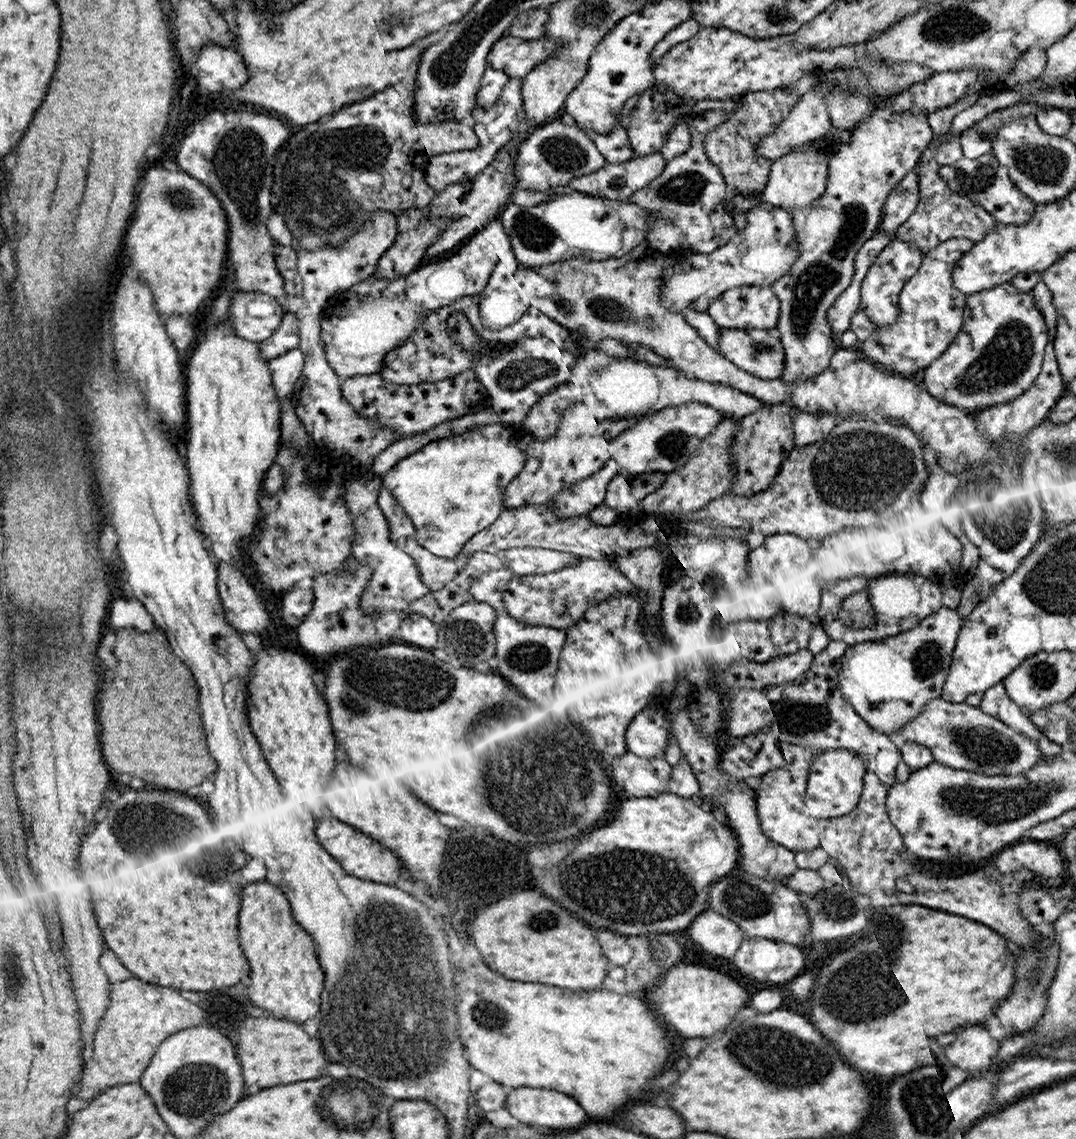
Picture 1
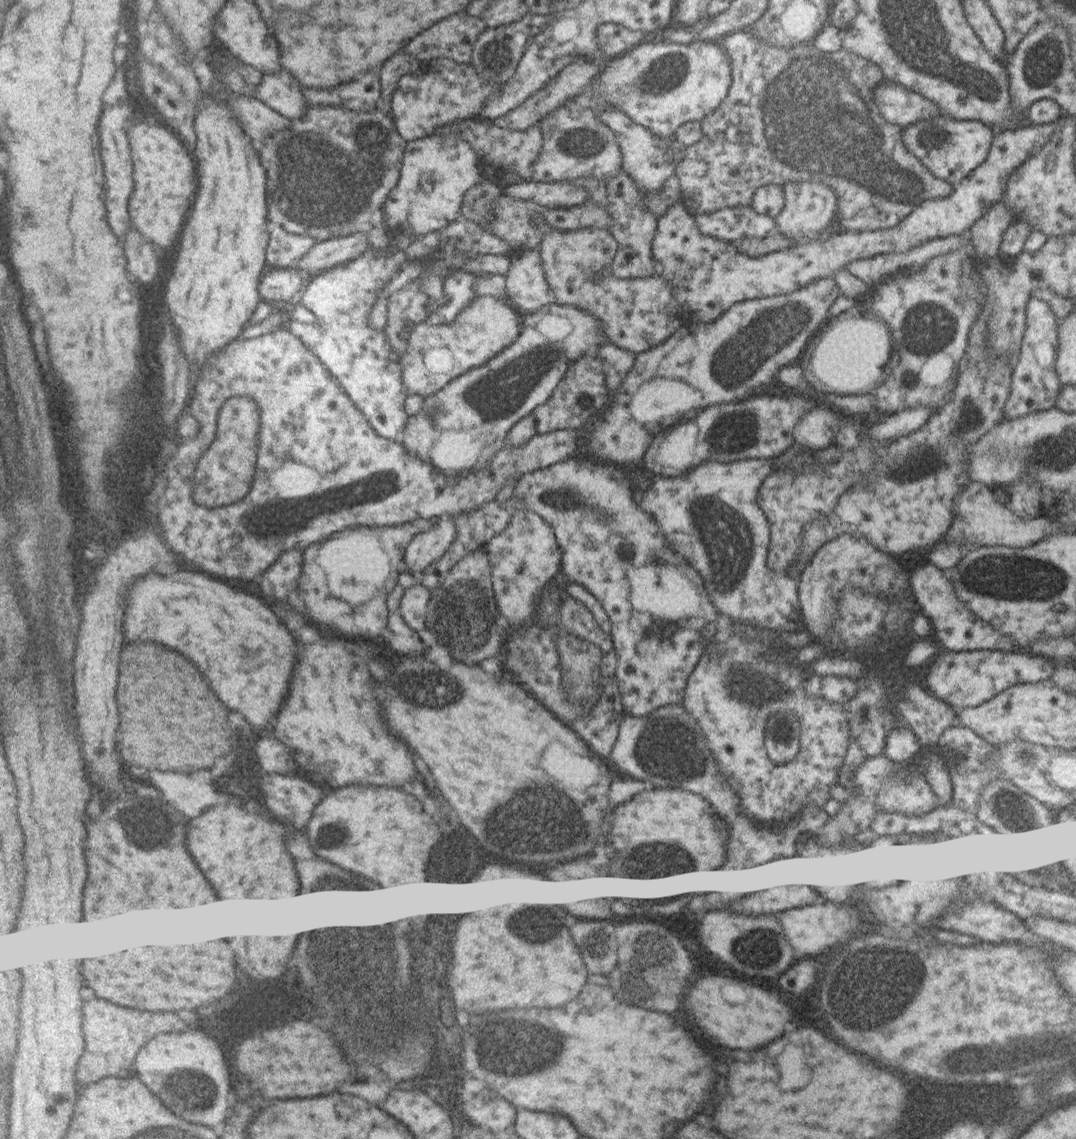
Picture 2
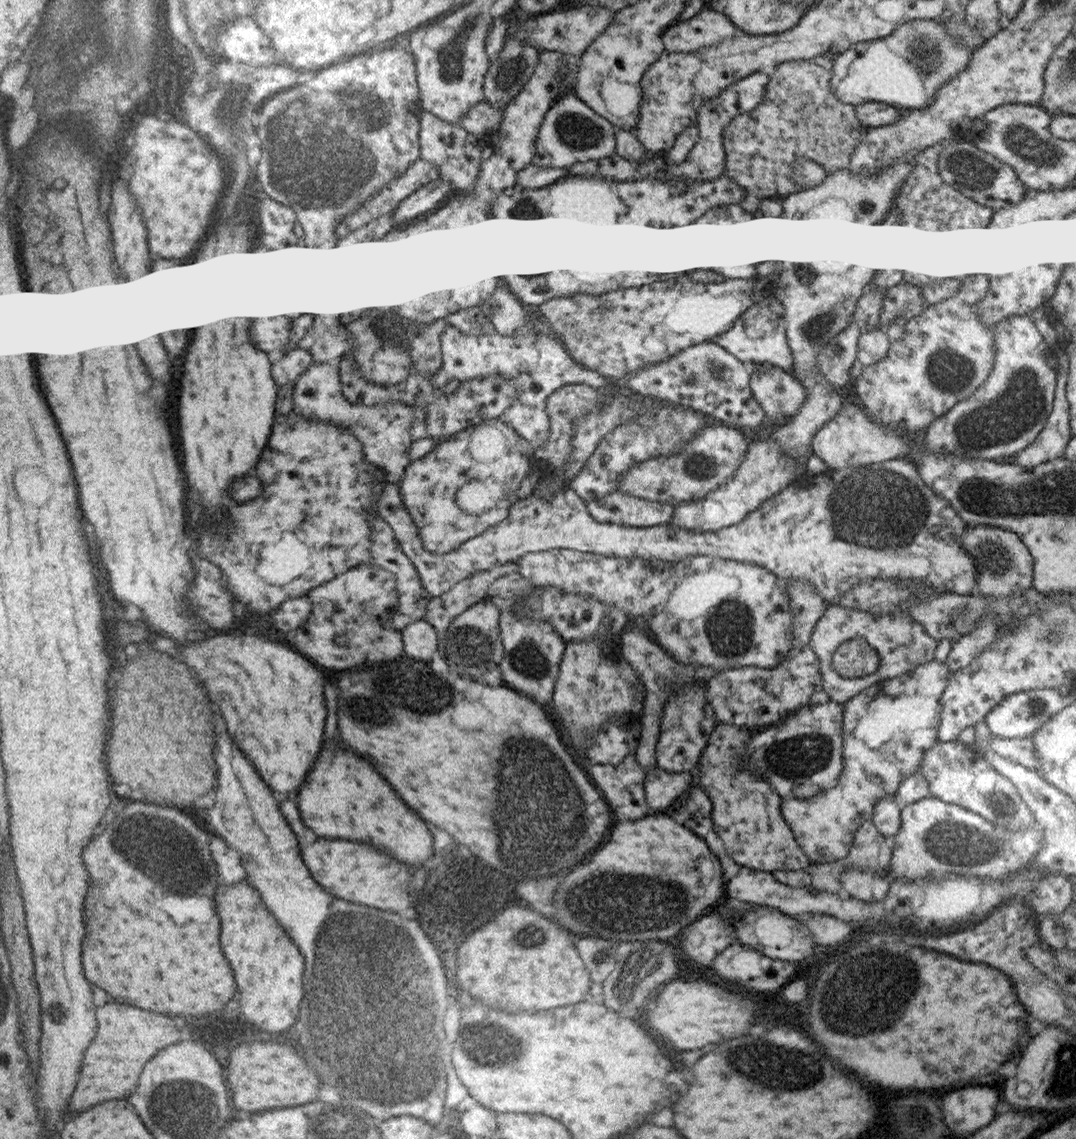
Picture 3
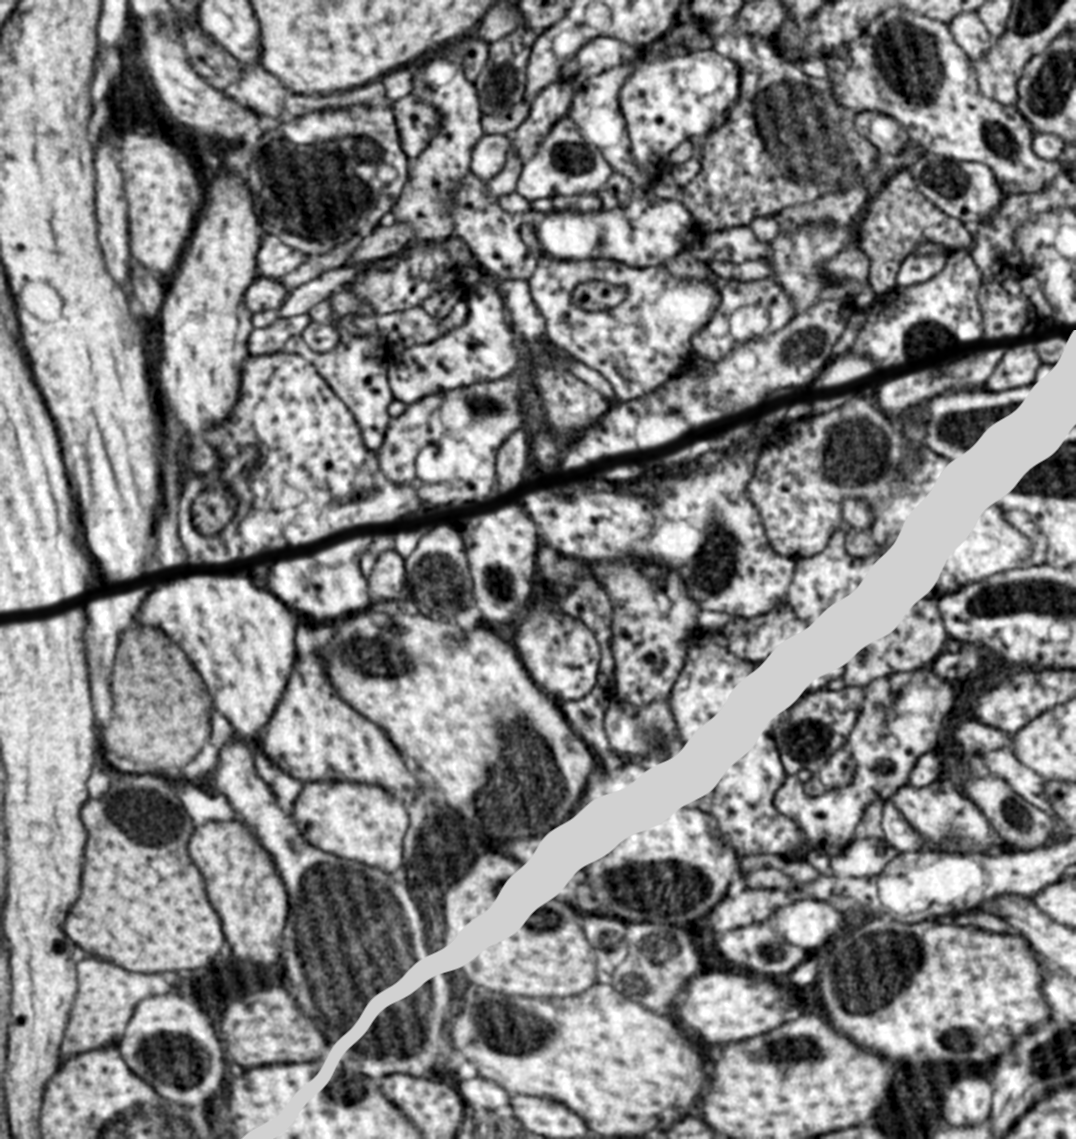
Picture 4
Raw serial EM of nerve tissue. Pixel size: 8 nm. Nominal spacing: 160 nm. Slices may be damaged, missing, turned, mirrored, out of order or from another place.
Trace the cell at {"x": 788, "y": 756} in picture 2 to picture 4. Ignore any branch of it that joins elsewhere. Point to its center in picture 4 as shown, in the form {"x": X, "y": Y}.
{"x": 821, "y": 724}

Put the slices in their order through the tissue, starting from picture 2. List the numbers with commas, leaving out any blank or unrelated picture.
2, 4, 3, 1

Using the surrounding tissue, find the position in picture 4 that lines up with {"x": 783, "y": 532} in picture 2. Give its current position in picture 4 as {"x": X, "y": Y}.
{"x": 770, "y": 518}

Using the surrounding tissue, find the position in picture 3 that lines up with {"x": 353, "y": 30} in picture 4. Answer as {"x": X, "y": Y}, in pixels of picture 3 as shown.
{"x": 355, "y": 0}

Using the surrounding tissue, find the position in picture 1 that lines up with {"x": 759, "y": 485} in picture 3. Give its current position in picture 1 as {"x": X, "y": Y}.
{"x": 741, "y": 456}

